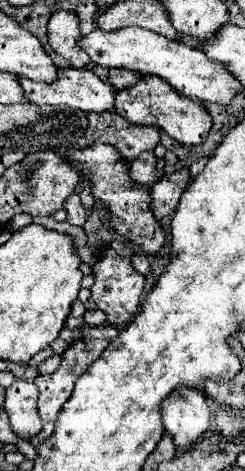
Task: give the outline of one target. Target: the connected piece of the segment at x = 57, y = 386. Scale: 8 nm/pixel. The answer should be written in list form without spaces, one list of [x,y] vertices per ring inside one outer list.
[[[77,339],[73,341],[61,359],[61,365],[51,375],[39,375],[37,387],[39,387],[39,417],[43,423],[55,423],[59,411],[63,409],[63,403],[71,397],[75,381],[79,375],[83,375],[91,359],[99,359],[101,353],[109,347],[109,339]]]

